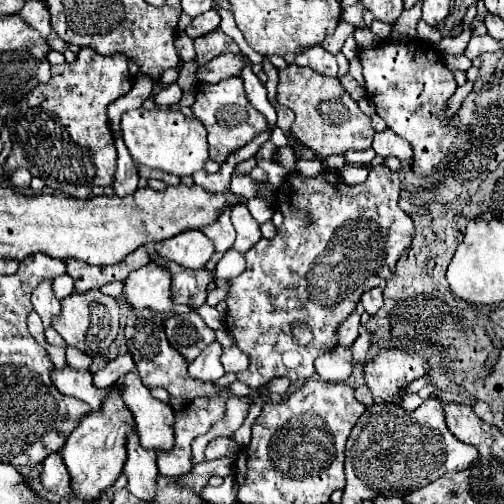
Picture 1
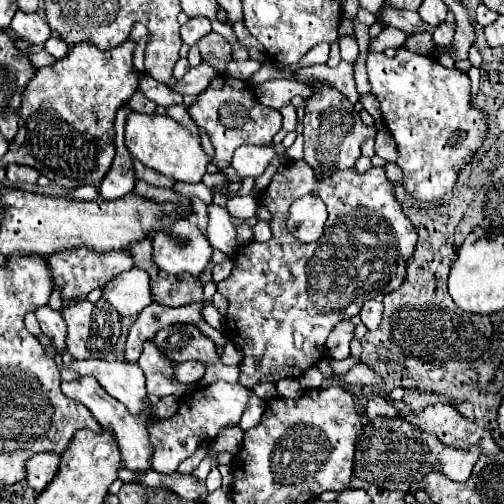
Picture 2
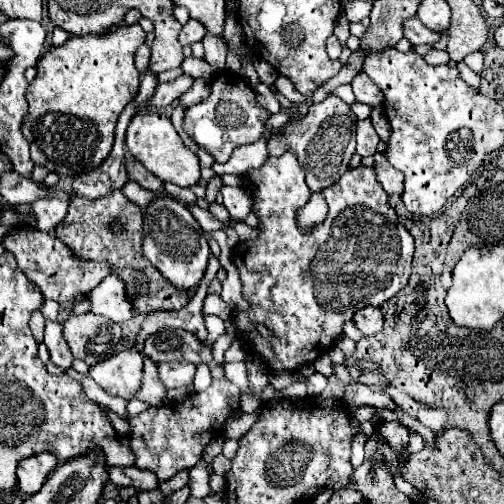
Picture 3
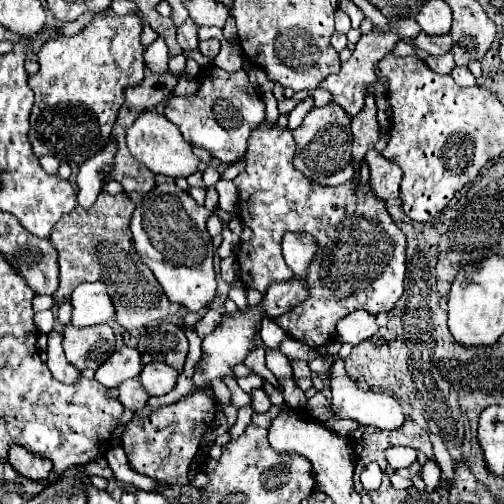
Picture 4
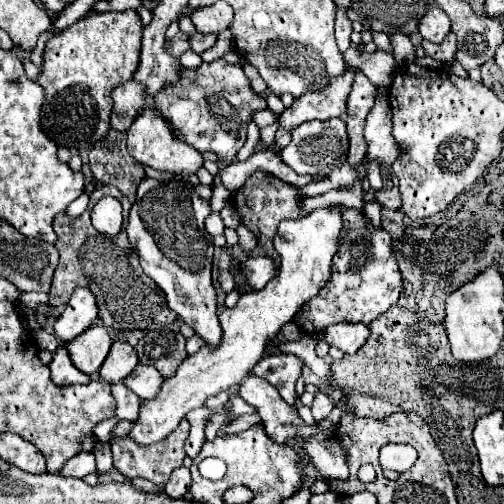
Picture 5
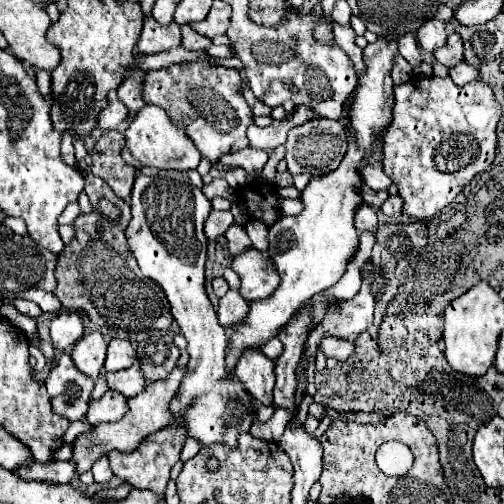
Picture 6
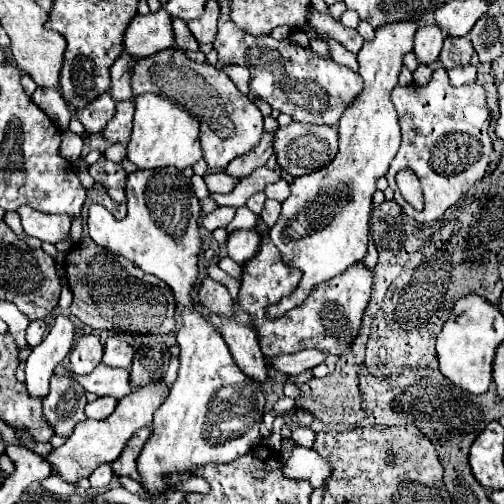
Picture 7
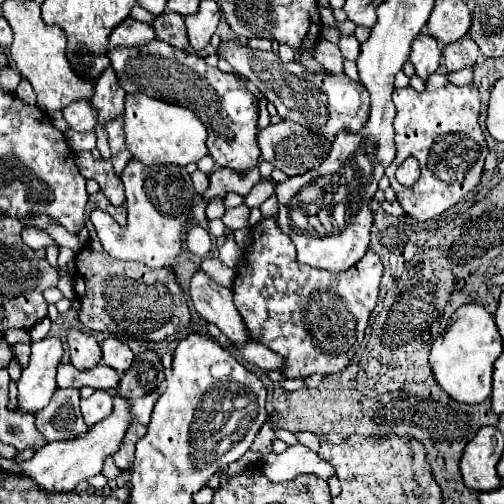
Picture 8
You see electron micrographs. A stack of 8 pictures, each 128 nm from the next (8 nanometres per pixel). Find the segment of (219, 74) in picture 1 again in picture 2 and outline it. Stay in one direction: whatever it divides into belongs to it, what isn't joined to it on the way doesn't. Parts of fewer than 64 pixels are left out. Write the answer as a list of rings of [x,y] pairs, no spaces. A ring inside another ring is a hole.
[[[202,62],[200,66],[190,68],[190,72],[176,82],[172,92],[178,92],[182,96],[184,94],[200,94],[204,88],[208,88],[208,84],[214,76],[216,76],[216,72],[210,68],[210,64]]]

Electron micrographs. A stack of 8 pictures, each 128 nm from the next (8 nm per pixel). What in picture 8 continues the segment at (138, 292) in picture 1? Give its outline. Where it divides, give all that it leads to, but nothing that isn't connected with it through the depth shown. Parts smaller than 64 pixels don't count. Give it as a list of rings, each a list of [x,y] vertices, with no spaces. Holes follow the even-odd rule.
[[[44,338],[32,342],[32,356],[28,368],[18,380],[18,410],[22,414],[36,414],[48,406],[56,390],[56,366],[62,358],[62,342],[58,338]]]

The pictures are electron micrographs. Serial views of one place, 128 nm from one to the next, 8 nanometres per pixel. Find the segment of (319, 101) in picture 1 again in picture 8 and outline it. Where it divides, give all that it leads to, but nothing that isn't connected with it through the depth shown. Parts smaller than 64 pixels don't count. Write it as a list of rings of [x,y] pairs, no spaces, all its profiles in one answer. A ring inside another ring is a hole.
[[[282,120],[278,124],[270,124],[264,130],[258,130],[256,134],[260,152],[262,152],[262,160],[270,162],[274,168],[286,172],[288,176],[300,176],[312,168],[316,168],[320,162],[326,160],[328,152],[330,152],[330,142],[322,140],[322,136],[308,132],[306,128],[302,128],[296,122],[290,120]]]

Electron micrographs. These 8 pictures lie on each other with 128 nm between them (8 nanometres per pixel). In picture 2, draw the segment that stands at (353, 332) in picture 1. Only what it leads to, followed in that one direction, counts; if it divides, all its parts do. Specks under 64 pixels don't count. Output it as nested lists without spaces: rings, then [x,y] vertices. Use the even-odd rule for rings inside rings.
[[[344,320],[340,322],[340,326],[336,326],[332,330],[332,334],[328,336],[326,342],[327,354],[335,360],[344,360],[350,356],[350,340],[352,340],[352,332],[354,326]]]

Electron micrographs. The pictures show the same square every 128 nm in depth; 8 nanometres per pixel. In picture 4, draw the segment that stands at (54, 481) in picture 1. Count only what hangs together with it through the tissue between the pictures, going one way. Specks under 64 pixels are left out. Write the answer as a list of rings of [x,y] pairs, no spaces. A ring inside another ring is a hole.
[[[12,444],[8,450],[8,462],[12,464],[12,468],[32,480],[42,480],[44,476],[52,474],[52,462],[32,454],[30,450],[26,450],[20,444]]]

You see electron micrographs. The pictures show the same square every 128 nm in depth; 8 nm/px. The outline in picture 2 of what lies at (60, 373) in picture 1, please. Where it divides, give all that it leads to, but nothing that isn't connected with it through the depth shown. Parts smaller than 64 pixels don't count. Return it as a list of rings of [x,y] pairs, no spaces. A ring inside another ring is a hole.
[[[82,376],[78,382],[62,382],[62,392],[68,398],[72,398],[72,400],[82,402],[92,412],[92,416],[104,428],[108,428],[112,432],[112,436],[116,438],[116,444],[118,444],[118,448],[122,452],[124,466],[132,468],[132,470],[146,470],[146,468],[150,468],[148,458],[152,456],[152,444],[150,444],[150,438],[148,438],[148,430],[146,430],[148,415],[157,415],[159,419],[166,419],[173,416],[178,410],[178,400],[175,396],[169,395],[161,398],[153,408],[142,410],[140,414],[132,414],[132,412],[128,412],[128,408],[124,408],[124,404],[120,404],[116,398],[108,396],[104,392],[104,388],[96,380],[92,380],[92,376]]]

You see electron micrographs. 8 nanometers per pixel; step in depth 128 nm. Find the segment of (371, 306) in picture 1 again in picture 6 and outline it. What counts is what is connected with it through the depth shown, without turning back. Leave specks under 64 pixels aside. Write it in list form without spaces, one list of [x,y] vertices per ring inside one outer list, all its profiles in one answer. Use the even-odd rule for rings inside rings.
[[[324,337],[320,344],[320,350],[324,352],[326,358],[336,358],[336,360],[346,360],[352,350],[354,350],[354,344],[344,340],[341,337]]]

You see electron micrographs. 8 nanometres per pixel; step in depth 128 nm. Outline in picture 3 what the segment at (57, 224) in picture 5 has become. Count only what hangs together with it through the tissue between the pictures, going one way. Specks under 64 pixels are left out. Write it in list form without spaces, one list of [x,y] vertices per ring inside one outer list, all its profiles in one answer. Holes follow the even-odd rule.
[[[120,190],[110,192],[108,196],[96,200],[84,200],[74,196],[68,208],[68,216],[64,222],[56,226],[56,238],[64,240],[70,252],[76,258],[88,262],[106,262],[114,270],[114,274],[124,276],[126,282],[126,298],[132,302],[136,314],[150,314],[160,310],[180,310],[188,304],[186,292],[176,292],[168,280],[160,276],[160,272],[144,260],[140,252],[142,244],[142,212],[130,202]],[[120,224],[120,232],[114,226]]]

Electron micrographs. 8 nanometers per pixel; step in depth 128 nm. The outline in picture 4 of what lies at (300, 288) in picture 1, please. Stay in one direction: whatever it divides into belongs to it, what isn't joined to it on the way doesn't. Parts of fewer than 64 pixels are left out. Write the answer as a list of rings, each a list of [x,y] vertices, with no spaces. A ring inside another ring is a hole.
[[[270,120],[258,124],[248,138],[246,170],[234,178],[234,184],[240,192],[238,218],[252,230],[252,238],[240,244],[236,260],[244,286],[264,292],[272,282],[292,278],[280,250],[284,232],[312,232],[318,238],[320,256],[308,272],[312,280],[310,296],[276,318],[276,324],[292,338],[316,348],[332,340],[336,322],[344,316],[356,310],[366,310],[372,316],[392,310],[392,296],[400,296],[400,284],[404,290],[406,238],[392,222],[384,202],[372,196],[370,186],[362,186],[358,178],[342,186],[310,184],[306,176],[292,168],[292,152],[290,130]]]

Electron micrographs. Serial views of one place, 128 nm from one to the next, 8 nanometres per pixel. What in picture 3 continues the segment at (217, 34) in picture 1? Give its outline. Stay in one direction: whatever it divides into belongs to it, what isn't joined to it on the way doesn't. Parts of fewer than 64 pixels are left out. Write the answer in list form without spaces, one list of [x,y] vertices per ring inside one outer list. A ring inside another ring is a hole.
[[[206,34],[202,38],[204,44],[204,60],[216,70],[222,72],[224,70],[224,62],[226,62],[226,54],[228,54],[228,46],[224,44],[222,36],[214,36],[214,34]]]

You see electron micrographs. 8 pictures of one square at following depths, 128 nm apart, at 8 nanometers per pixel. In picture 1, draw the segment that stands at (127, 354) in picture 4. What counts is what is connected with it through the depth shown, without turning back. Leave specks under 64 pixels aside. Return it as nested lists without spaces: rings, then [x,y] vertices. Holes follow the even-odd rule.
[[[72,346],[66,348],[66,362],[74,370],[90,370],[90,366],[92,366],[92,358]],[[128,372],[112,384],[122,402],[132,412],[136,432],[144,448],[170,450],[174,446],[174,410],[152,398],[136,372]]]

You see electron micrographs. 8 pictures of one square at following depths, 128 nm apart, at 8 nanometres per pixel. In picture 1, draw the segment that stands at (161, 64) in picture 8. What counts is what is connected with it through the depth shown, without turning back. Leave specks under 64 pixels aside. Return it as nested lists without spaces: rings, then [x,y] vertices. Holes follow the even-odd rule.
[[[234,76],[228,80],[222,80],[218,84],[200,84],[196,92],[196,102],[192,106],[194,116],[204,124],[208,130],[208,146],[210,146],[210,158],[216,162],[226,162],[226,158],[252,142],[258,134],[268,130],[268,120],[262,112],[258,112],[246,98],[242,78]]]

